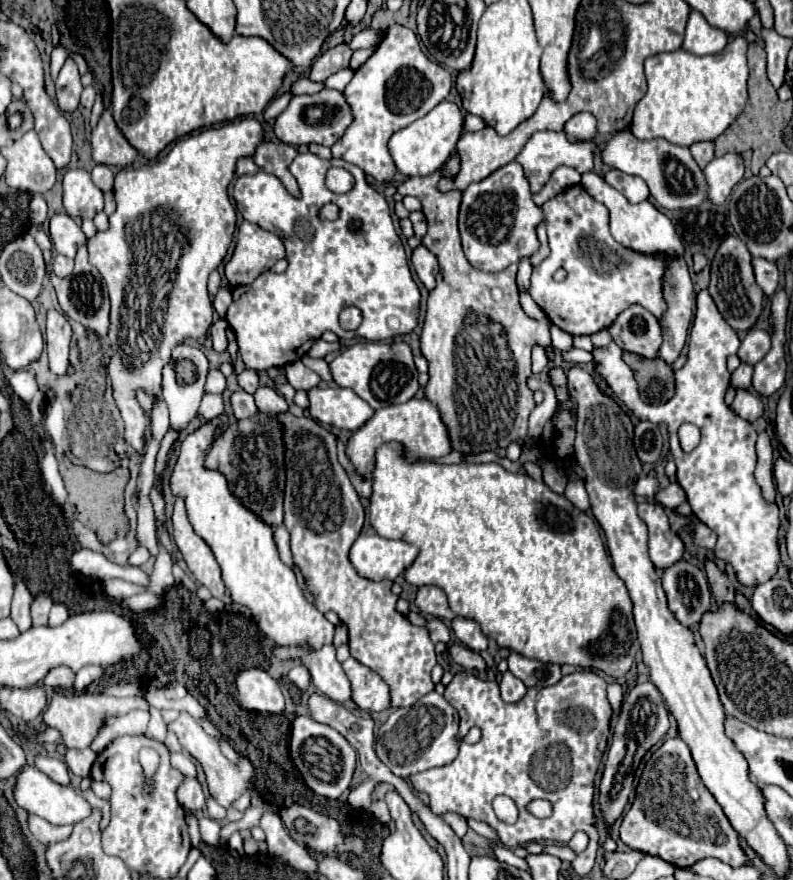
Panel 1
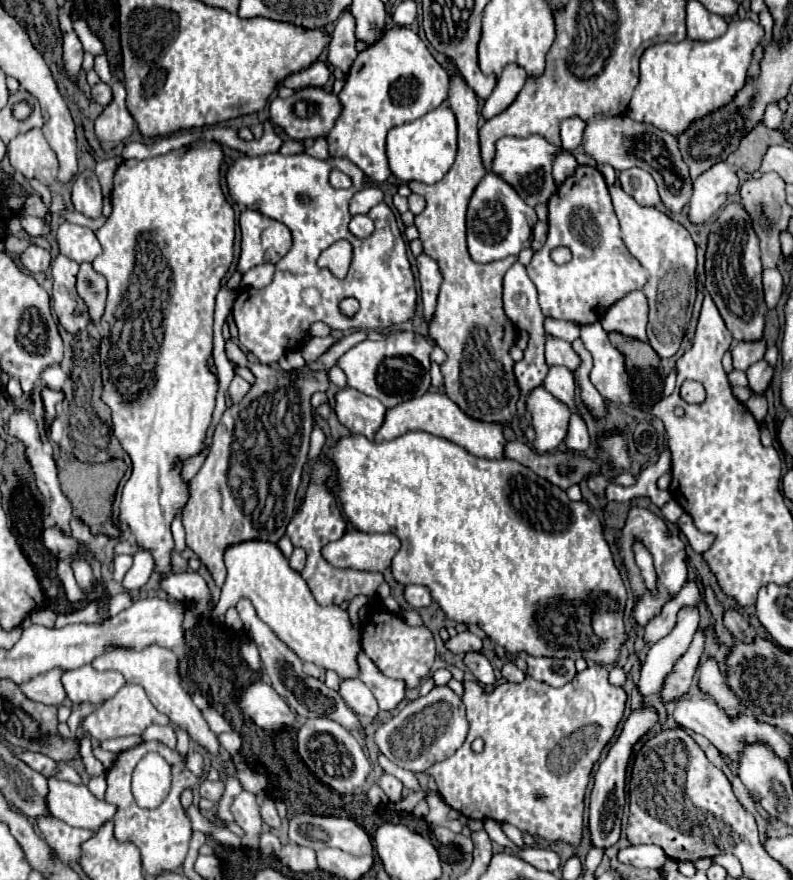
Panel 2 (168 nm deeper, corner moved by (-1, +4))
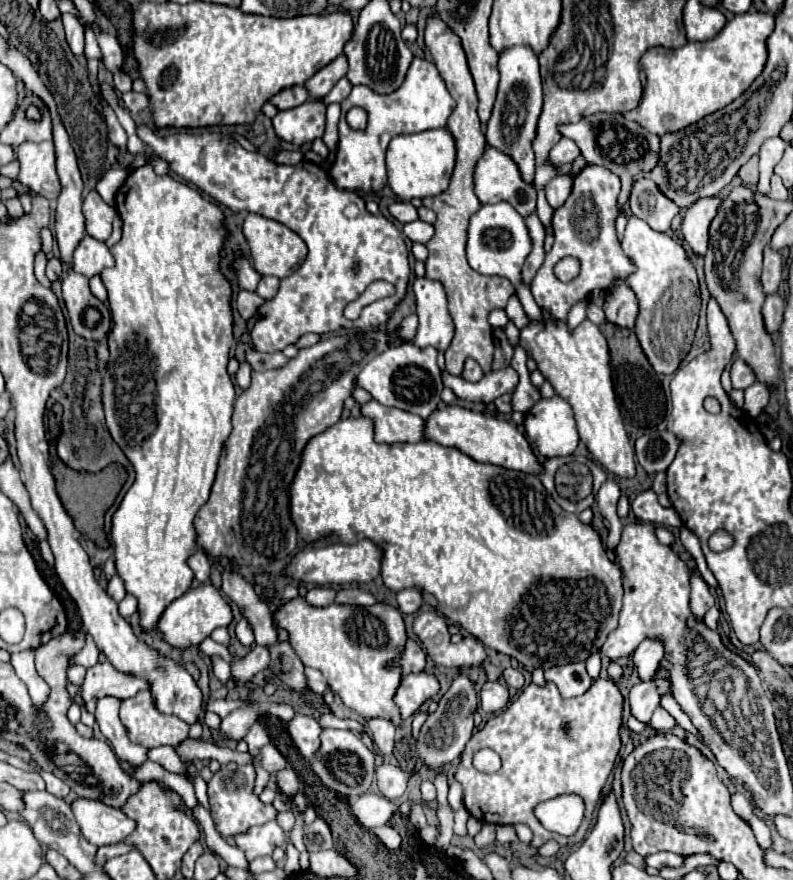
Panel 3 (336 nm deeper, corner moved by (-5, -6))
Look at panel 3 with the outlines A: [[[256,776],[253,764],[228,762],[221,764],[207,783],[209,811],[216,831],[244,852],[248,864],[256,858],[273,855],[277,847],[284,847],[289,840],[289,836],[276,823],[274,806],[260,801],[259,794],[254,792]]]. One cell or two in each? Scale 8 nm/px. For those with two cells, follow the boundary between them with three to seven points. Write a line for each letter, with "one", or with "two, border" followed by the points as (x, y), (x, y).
A: two, border (275, 820), (268, 820), (262, 824), (252, 826), (245, 832), (237, 834), (231, 840)

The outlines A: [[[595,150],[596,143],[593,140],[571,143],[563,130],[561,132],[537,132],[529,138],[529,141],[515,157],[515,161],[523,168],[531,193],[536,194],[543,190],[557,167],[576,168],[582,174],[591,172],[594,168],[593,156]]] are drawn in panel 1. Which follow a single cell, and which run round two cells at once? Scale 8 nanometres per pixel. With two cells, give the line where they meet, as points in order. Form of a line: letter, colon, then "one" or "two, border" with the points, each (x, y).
A: one

